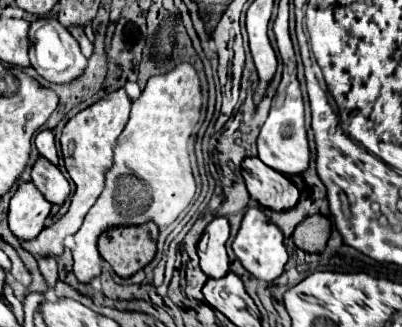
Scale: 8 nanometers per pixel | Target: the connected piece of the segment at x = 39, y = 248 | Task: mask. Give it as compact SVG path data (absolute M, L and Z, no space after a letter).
M120 88L120 90L114 90L108 96L100 98L92 106L80 110L64 126L60 146L62 146L62 154L64 154L64 166L66 166L70 178L76 184L76 192L74 192L74 196L70 200L68 212L60 220L56 220L48 228L44 228L34 240L22 242L22 246L26 250L30 250L34 256L38 256L38 254L58 256L58 254L62 254L64 238L68 234L78 232L78 228L82 226L82 220L84 220L86 212L94 206L96 198L100 196L100 192L104 188L104 174L110 168L110 164L114 162L114 158L112 158L114 144L116 144L118 136L122 134L122 130L124 130L124 126L126 126L126 122L130 118L130 108L132 108L132 100L128 98L126 90Z

